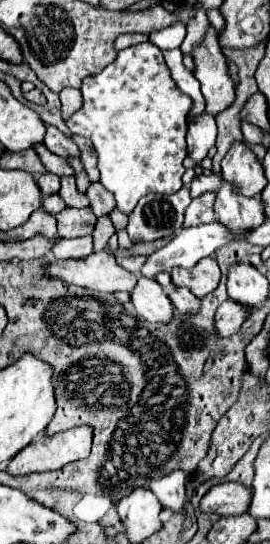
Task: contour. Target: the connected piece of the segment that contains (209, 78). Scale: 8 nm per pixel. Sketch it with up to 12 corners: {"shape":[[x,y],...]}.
{"shape":[[212,25],[192,49],[206,111],[234,99],[234,81]]}

